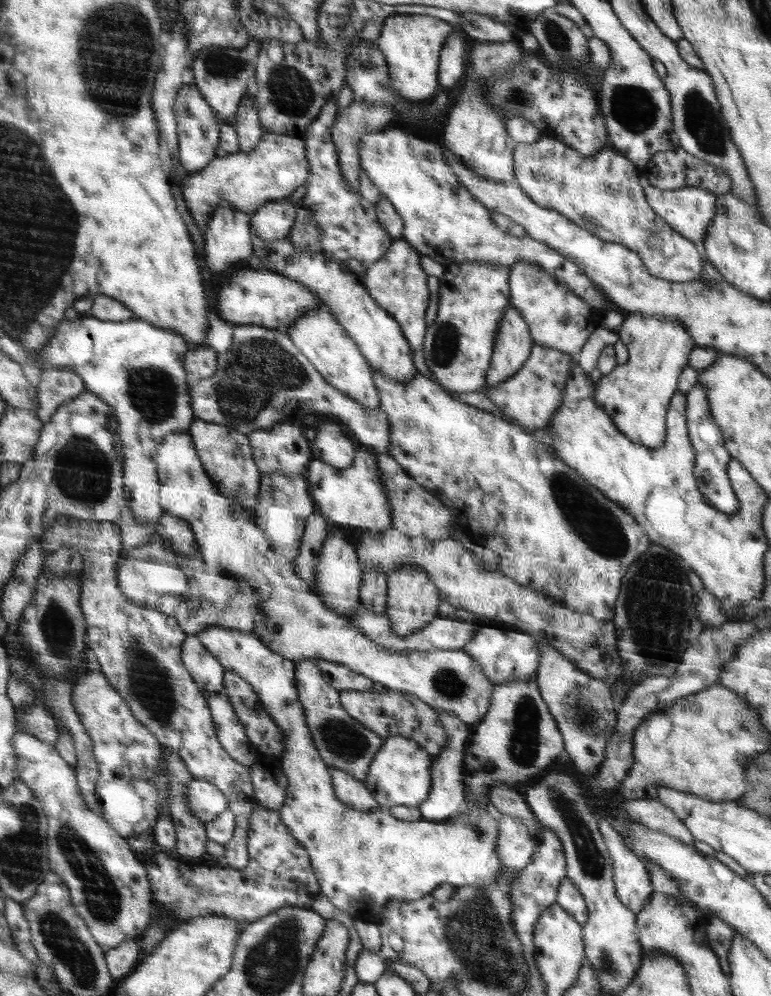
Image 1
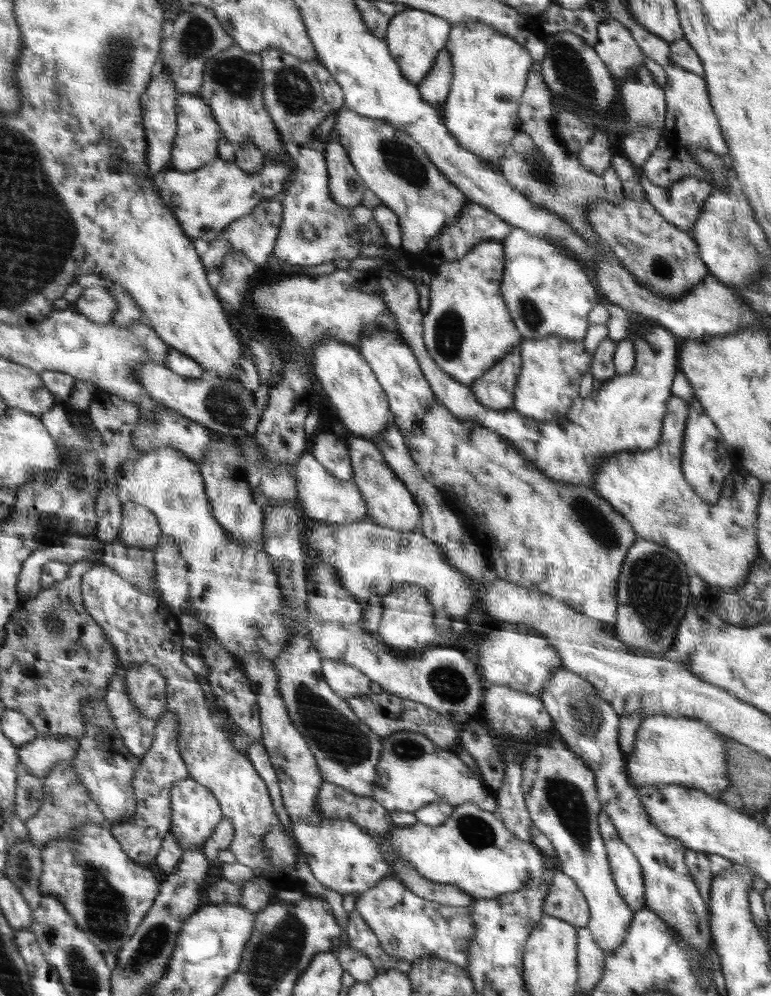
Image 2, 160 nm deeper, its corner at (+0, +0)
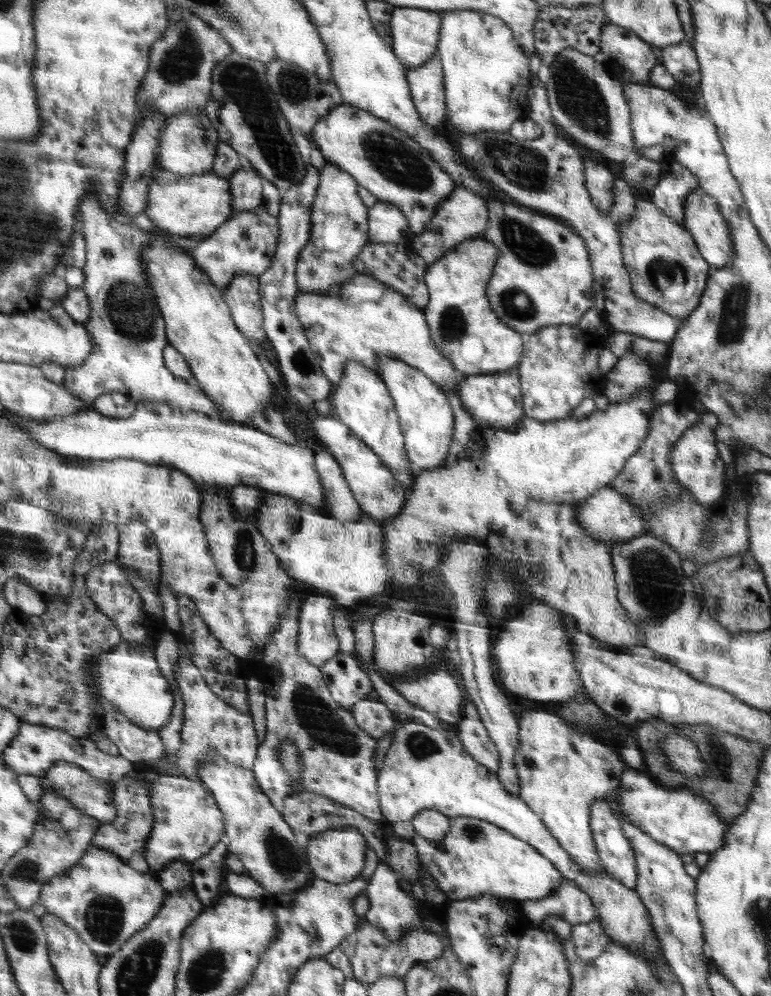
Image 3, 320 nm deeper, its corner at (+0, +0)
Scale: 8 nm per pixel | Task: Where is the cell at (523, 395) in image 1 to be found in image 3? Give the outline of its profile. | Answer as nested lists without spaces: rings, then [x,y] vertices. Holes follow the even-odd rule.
[[[578,325],[544,327],[525,337],[524,354],[516,366],[521,375],[521,392],[524,394],[525,416],[539,421],[554,421],[554,418],[569,418],[572,408],[576,408],[584,398],[591,398],[592,382],[598,376],[598,356],[605,348],[605,338],[597,333],[584,334]]]

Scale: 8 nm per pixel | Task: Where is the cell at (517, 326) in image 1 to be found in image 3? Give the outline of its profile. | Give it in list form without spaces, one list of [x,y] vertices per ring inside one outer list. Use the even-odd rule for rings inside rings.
[[[517,367],[509,371],[488,375],[467,375],[457,386],[460,399],[474,420],[482,427],[491,426],[500,430],[512,429],[525,416],[524,394],[521,392],[521,375]]]

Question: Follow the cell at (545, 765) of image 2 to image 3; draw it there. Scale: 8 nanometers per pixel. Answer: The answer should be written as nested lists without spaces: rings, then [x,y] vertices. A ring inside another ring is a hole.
[[[533,710],[520,714],[518,720],[521,722],[521,746],[517,750],[516,764],[521,779],[521,800],[541,817],[546,828],[557,837],[582,870],[590,874],[604,872],[605,868],[593,840],[590,808],[597,802],[608,800],[618,788],[625,766],[620,754],[617,749],[609,748],[609,745],[594,740],[593,736],[588,736],[585,732],[574,732],[574,728],[568,726],[557,713]]]

